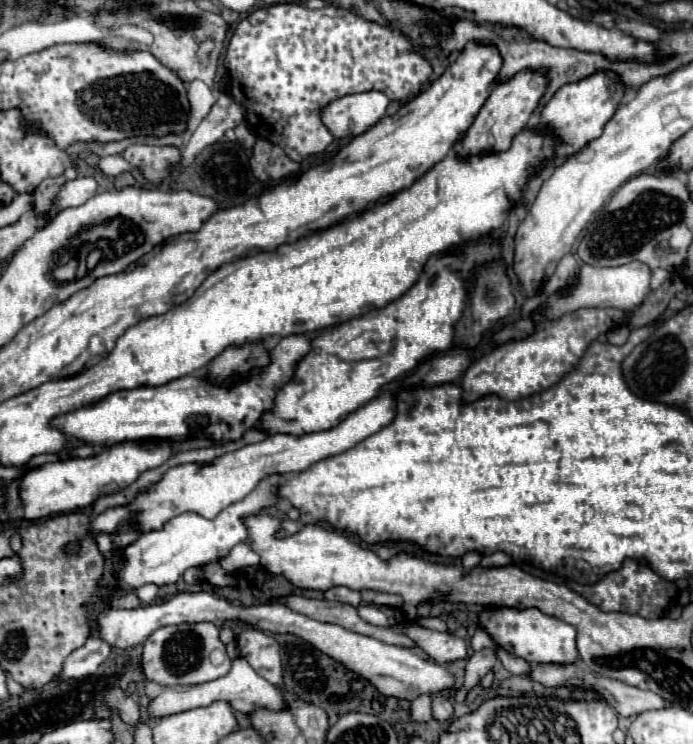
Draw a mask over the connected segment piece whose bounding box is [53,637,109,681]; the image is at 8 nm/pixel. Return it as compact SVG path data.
M89 637L83 647L75 649L63 663L61 675L53 681L65 681L65 679L83 679L87 675L93 675L95 669L109 657L109 645L103 639Z

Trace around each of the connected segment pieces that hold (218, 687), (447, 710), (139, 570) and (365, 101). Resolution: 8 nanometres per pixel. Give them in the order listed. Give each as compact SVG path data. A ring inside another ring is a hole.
M241 657L241 659L235 659L231 671L227 675L219 677L219 679L213 679L209 683L201 683L201 685L195 685L195 687L191 687L187 691L171 689L171 691L161 693L159 697L155 697L151 701L149 713L153 717L165 717L165 715L189 711L189 709L195 709L195 707L205 707L205 705L211 705L215 701L227 701L227 703L231 703L231 707L235 711L241 711L241 713L253 713L253 711L257 711L261 707L271 709L271 711L281 711L281 709L287 707L287 703L285 703L285 689L269 683L263 677L259 677L253 671L253 667Z
M433 697L433 717L437 721L451 721L453 719L453 705L447 697Z
M267 475L265 479L261 479L255 491L251 491L243 501L223 509L215 519L205 519L197 513L183 513L167 521L161 529L143 533L139 541L125 549L127 565L121 573L117 573L117 577L131 589L137 589L147 583L167 585L175 583L189 567L203 567L227 557L233 545L247 539L245 519L259 515L263 509L269 509L279 501L279 485L283 483L283 479L285 475Z
M381 91L345 95L329 103L321 119L335 137L361 135L387 113L389 103L389 97Z

